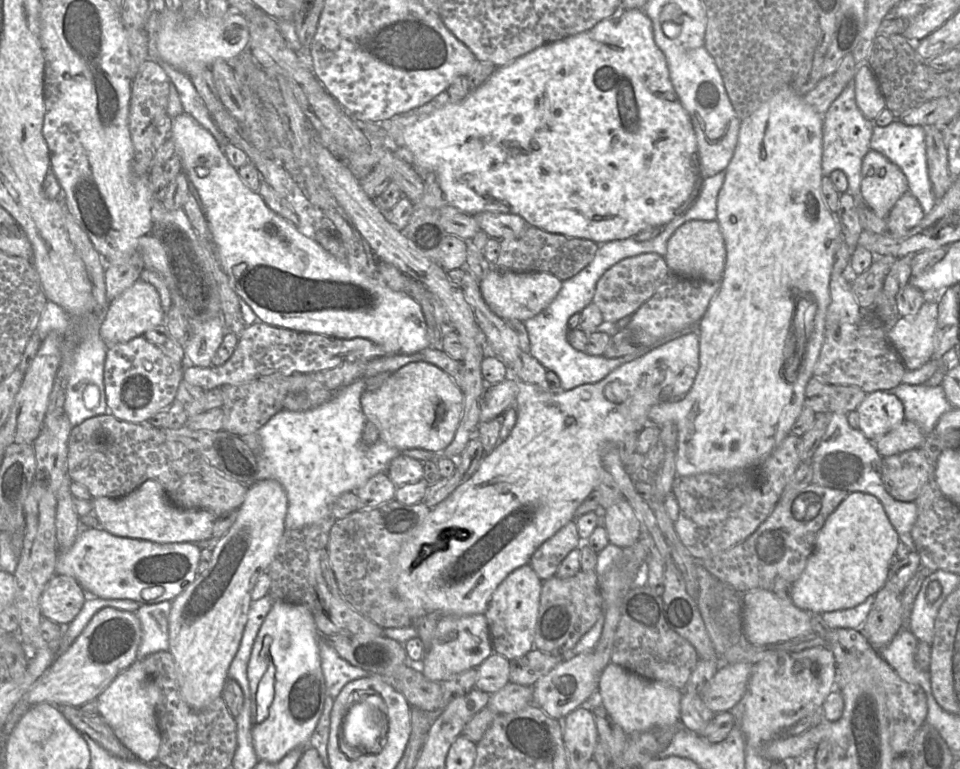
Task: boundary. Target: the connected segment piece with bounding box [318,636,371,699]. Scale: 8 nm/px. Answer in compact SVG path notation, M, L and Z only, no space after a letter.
M324 636L318 642L321 668L324 677L325 692L333 699L348 682L371 675L342 659L325 641Z

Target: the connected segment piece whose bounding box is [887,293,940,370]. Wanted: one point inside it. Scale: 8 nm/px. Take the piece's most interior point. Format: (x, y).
(913, 338)

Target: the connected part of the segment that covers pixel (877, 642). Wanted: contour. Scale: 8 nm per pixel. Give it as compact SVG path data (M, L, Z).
M883 587L875 594L869 614L858 630L870 645L879 650L887 646L901 629L901 595Z

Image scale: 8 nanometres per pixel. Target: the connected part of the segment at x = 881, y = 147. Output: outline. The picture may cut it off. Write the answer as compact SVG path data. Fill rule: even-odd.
M898 119L884 127L874 125L870 149L880 152L902 170L908 181L909 192L918 199L925 215L929 214L937 199L928 175L925 127L906 125Z

